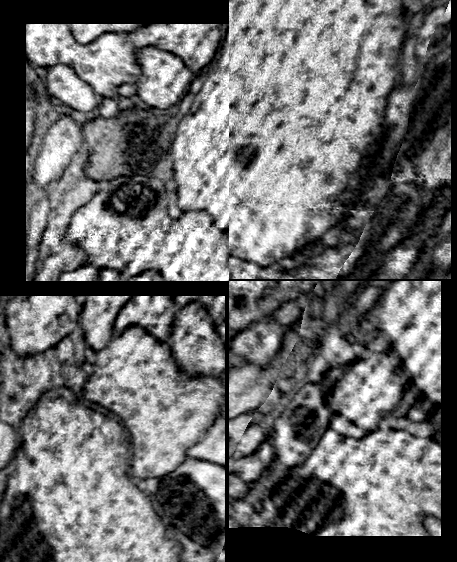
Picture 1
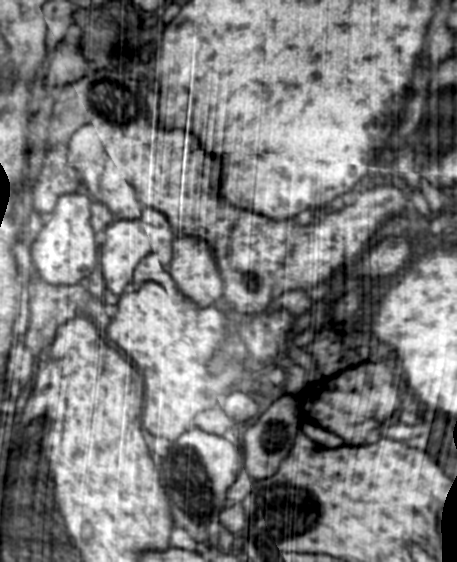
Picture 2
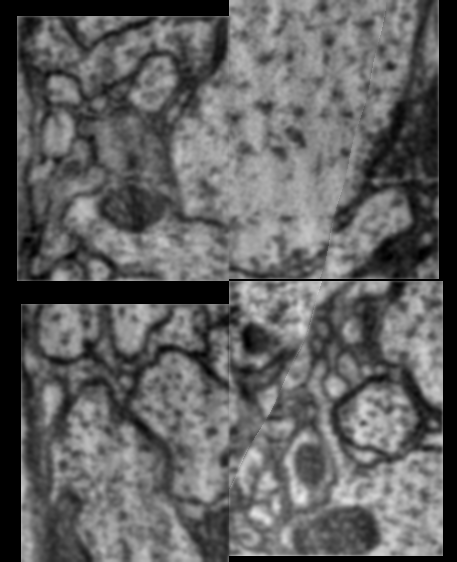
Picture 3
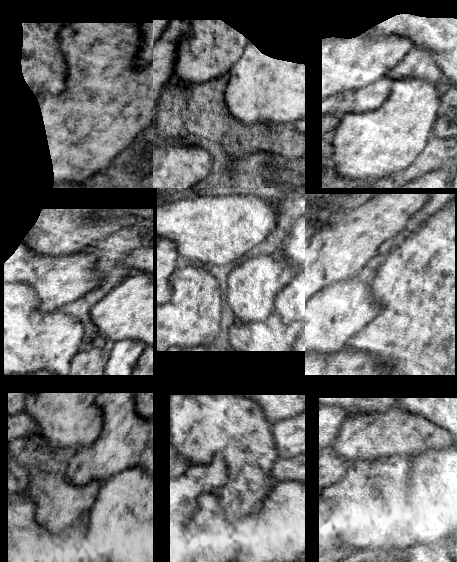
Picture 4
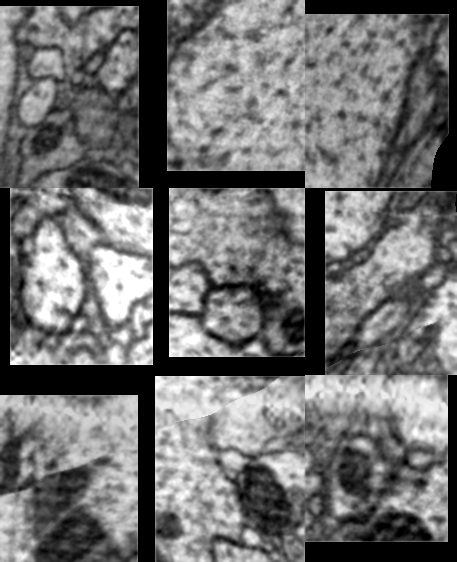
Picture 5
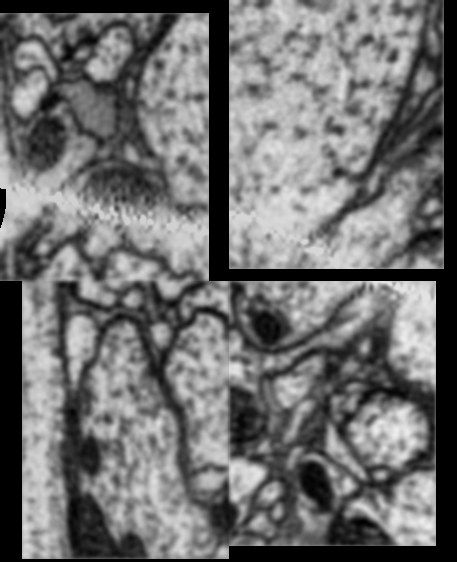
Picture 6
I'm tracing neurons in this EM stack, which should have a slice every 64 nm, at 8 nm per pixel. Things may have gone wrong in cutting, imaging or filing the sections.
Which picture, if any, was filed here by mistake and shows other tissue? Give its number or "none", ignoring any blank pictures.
4

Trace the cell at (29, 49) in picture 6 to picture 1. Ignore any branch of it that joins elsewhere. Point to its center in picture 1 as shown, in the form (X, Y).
(64, 85)

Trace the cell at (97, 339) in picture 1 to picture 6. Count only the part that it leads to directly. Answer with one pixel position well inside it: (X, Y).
(132, 280)

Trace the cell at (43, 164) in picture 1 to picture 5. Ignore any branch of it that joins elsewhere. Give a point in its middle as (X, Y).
(40, 101)

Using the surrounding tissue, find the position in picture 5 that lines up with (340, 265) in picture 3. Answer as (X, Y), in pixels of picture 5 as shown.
(366, 294)

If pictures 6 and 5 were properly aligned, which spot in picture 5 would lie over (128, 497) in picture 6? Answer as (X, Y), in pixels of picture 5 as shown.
(159, 473)

